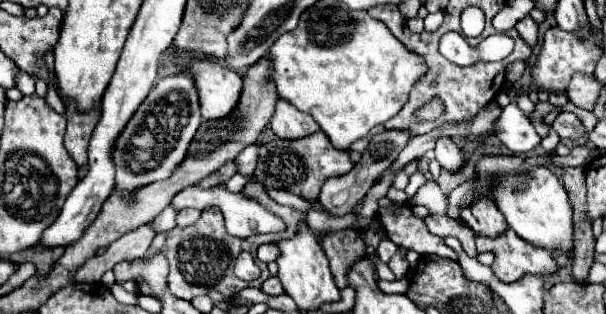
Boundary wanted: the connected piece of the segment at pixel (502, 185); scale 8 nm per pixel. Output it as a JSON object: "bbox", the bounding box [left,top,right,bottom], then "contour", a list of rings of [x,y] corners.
{"bbox":[477,157,573,253],"contour":[[[481,157],[477,161],[477,173],[481,177],[493,177],[495,189],[491,191],[497,209],[505,215],[509,227],[533,247],[543,247],[557,253],[571,253],[573,249],[573,207],[565,187],[559,183],[555,173],[547,167],[537,167],[525,177],[517,177],[517,167],[525,159],[521,157]]]}

